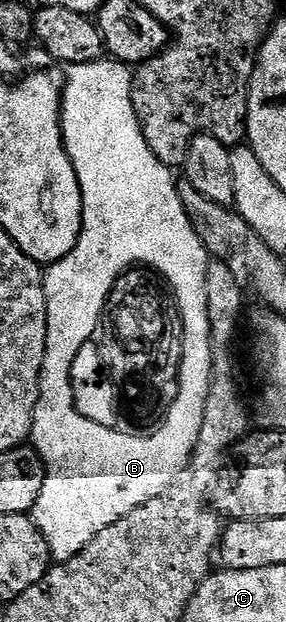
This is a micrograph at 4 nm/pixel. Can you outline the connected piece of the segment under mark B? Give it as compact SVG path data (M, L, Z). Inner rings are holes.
M103 59L101 61L93 61L92 63L80 63L79 65L69 66L65 70L65 73L66 81L64 77L64 88L62 91L62 138L66 144L68 159L72 161L72 167L76 171L76 179L80 183L80 191L82 192L82 230L80 231L80 239L76 243L74 250L68 255L64 255L64 259L60 259L56 263L49 265L44 273L46 350L44 351L44 363L40 371L38 402L34 408L34 422L30 428L30 441L32 442L32 448L37 451L43 465L46 466L46 478L42 484L40 495L34 504L32 516L36 527L44 535L44 539L50 545L51 550L70 549L69 551L81 551L89 545L92 538L100 535L100 531L104 531L110 525L114 525L120 518L127 517L136 507L140 507L144 503L148 503L152 499L159 497L168 486L173 485L174 478L177 477L178 473L190 464L190 459L194 455L194 448L198 445L200 427L204 423L204 409L208 403L210 382L214 379L215 347L210 338L208 291L206 290L206 268L211 258L206 252L204 243L200 243L200 239L196 235L196 231L184 211L184 203L180 203L176 177L170 174L173 173L171 166L160 163L160 159L156 159L156 155L152 155L152 151L144 139L142 128L140 127L138 116L132 103L134 74L131 66L124 65L122 62L113 59ZM140 259L142 261L154 261L155 266L158 266L160 269L166 269L166 273L170 273L170 281L174 281L174 285L178 285L178 297L182 297L182 310L186 313L186 359L185 365L182 365L182 397L178 397L178 405L174 405L172 419L169 420L169 424L166 425L164 431L148 439L135 439L117 436L114 433L106 433L106 429L98 429L98 425L83 421L82 417L70 413L70 385L66 385L66 373L70 373L70 357L74 357L74 349L78 349L78 345L82 345L82 337L86 337L86 333L90 333L90 329L94 325L94 317L98 317L98 309L102 309L102 297L106 297L106 289L110 288L110 281L114 281L114 273L118 273L118 270L122 269L123 265L128 265L130 261L138 261Z

